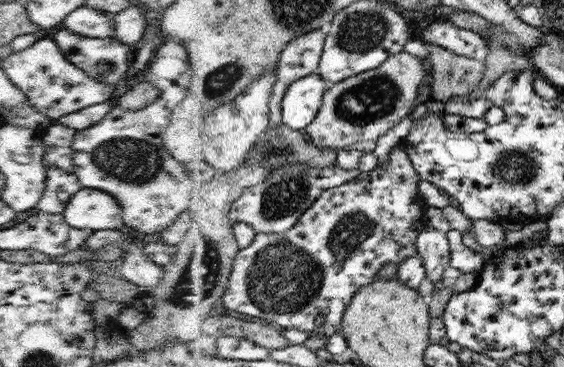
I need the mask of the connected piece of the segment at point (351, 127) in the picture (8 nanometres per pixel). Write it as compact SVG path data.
M406 50L390 56L380 68L330 85L324 107L305 131L316 146L332 150L342 150L365 140L378 141L420 105L421 88L428 78L429 68L418 56Z

